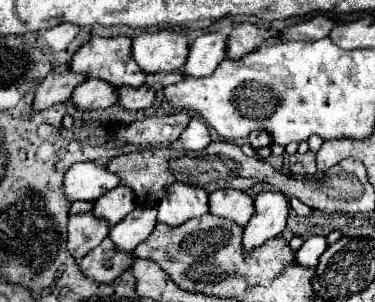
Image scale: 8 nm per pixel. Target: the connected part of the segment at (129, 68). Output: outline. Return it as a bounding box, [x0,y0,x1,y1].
[70,35,148,87]

